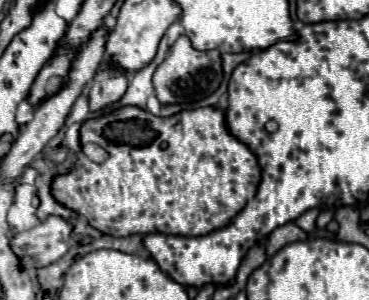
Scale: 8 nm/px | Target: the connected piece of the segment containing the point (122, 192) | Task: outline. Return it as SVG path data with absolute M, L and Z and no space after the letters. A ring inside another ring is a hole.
M121 107L115 113L85 121L81 125L81 143L101 145L109 153L107 161L93 163L83 153L79 153L77 169L53 179L51 193L59 203L87 217L91 227L113 237L129 237L135 233L139 235L167 233L167 235L185 235L185 237L207 235L227 225L245 207L247 201L251 203L253 201L251 197L255 195L257 185L261 181L261 169L257 165L255 155L249 151L249 147L237 143L237 139L233 139L233 135L225 131L225 115L215 107L183 111L181 115L173 115L167 119L155 117L139 107ZM113 121L145 121L147 127L157 135L149 145L141 145L141 147L111 141L105 137L103 129Z

